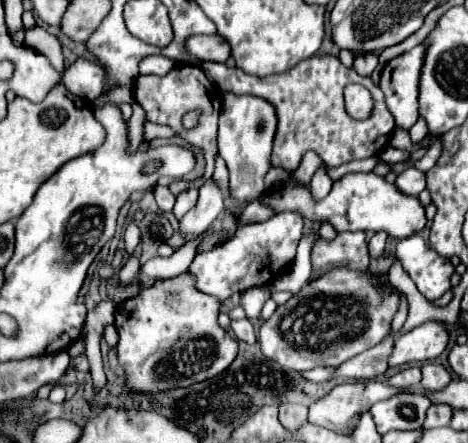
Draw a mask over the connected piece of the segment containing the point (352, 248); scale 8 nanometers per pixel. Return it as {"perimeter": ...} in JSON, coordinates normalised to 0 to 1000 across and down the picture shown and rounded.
{"perimeter":[[[722,524],[714,542],[679,542],[667,560],[667,609],[692,619],[709,605],[791,614],[782,524]]]}

